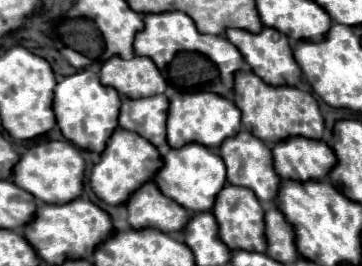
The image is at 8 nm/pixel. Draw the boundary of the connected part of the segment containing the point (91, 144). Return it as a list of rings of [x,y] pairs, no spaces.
[[[78,71],[64,77],[54,89],[54,113],[62,135],[74,143],[78,149],[100,153],[106,145],[106,137],[118,127],[120,97],[114,87],[100,83],[98,75],[92,71]]]

